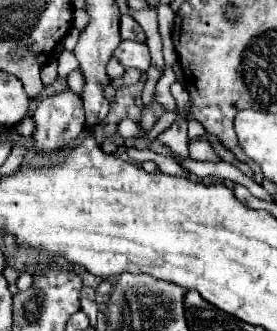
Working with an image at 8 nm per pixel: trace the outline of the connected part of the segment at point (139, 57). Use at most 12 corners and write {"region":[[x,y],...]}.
{"region":[[121,41],[113,57],[125,69],[145,71],[151,63],[145,43]]}

